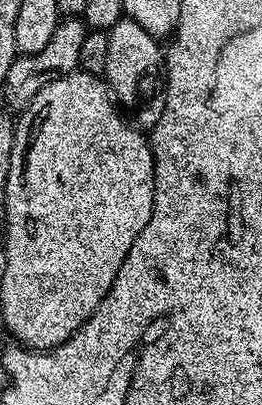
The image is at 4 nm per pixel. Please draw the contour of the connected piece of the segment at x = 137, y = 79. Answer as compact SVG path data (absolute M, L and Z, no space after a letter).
M128 16L121 17L107 33L109 39L104 81L112 97L131 115L132 121L142 131L152 131L159 116L163 116L165 107L166 51L162 43L147 32L147 28L143 28L134 18Z

